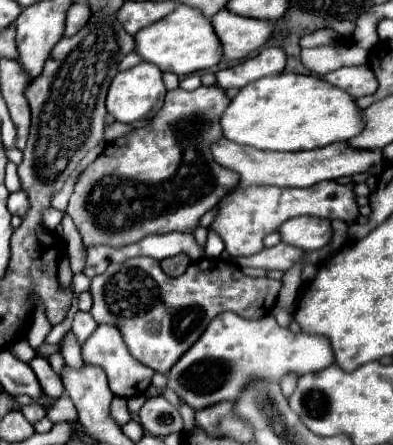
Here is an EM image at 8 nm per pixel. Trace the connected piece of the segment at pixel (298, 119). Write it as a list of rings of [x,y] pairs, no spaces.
[[[280,73],[262,77],[232,99],[222,115],[224,137],[264,151],[308,151],[336,141],[350,141],[364,129],[364,117],[356,99],[344,89],[316,75]]]

